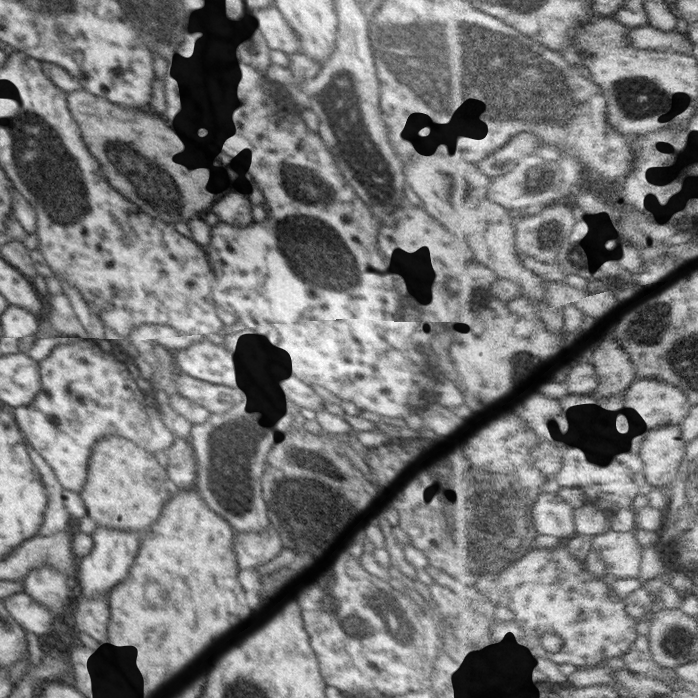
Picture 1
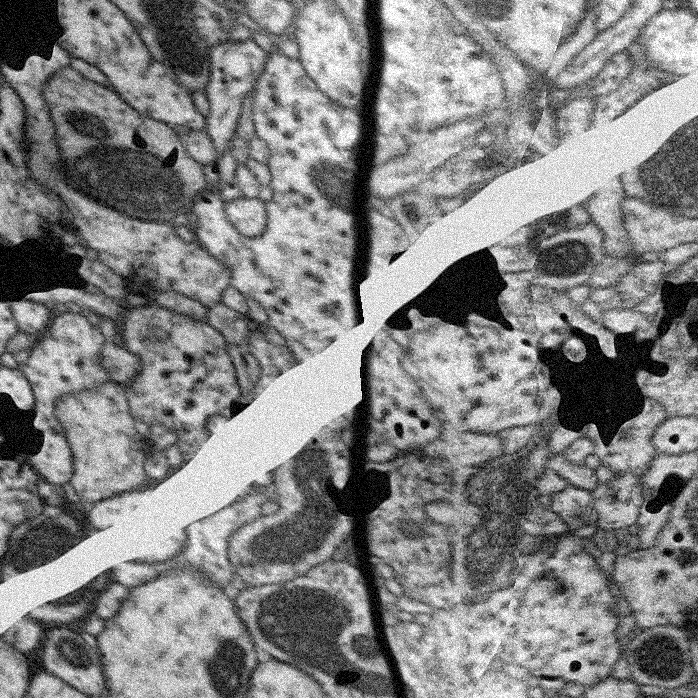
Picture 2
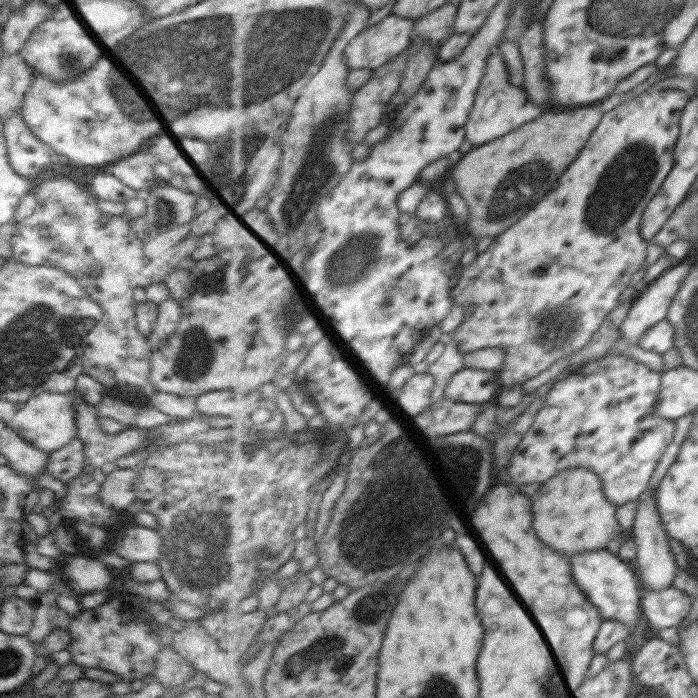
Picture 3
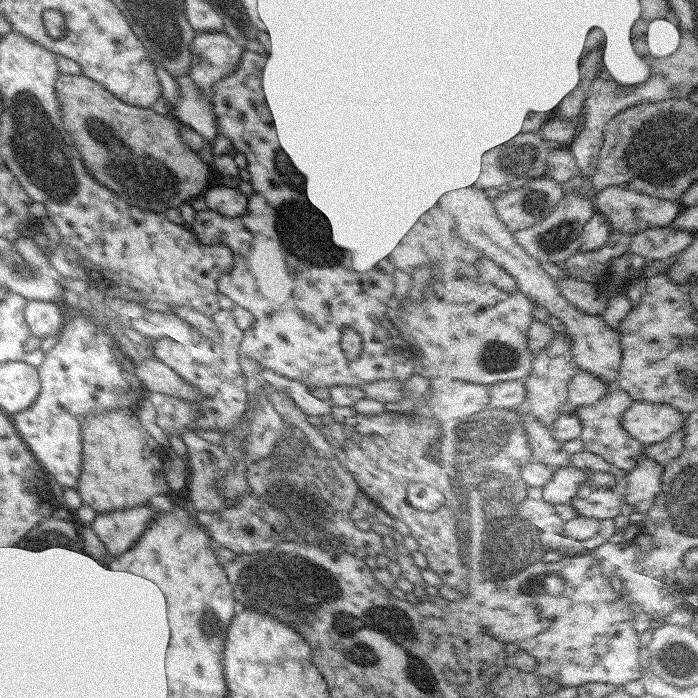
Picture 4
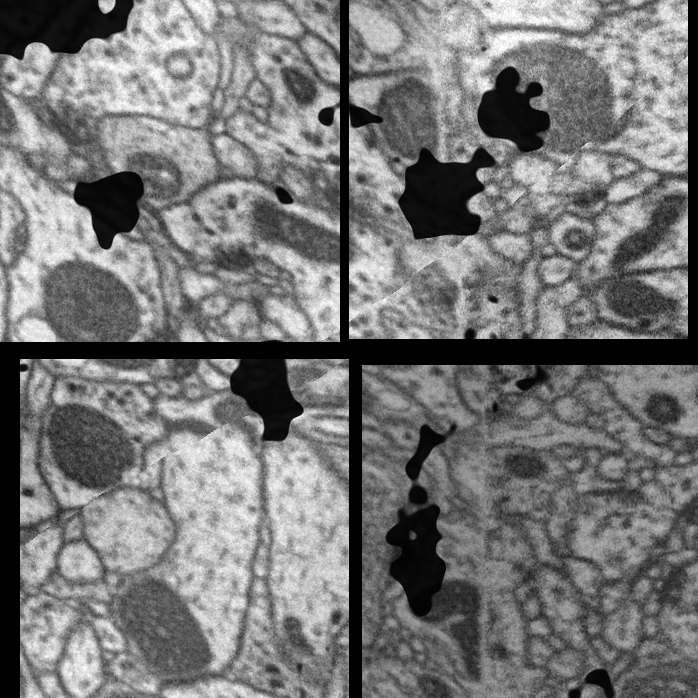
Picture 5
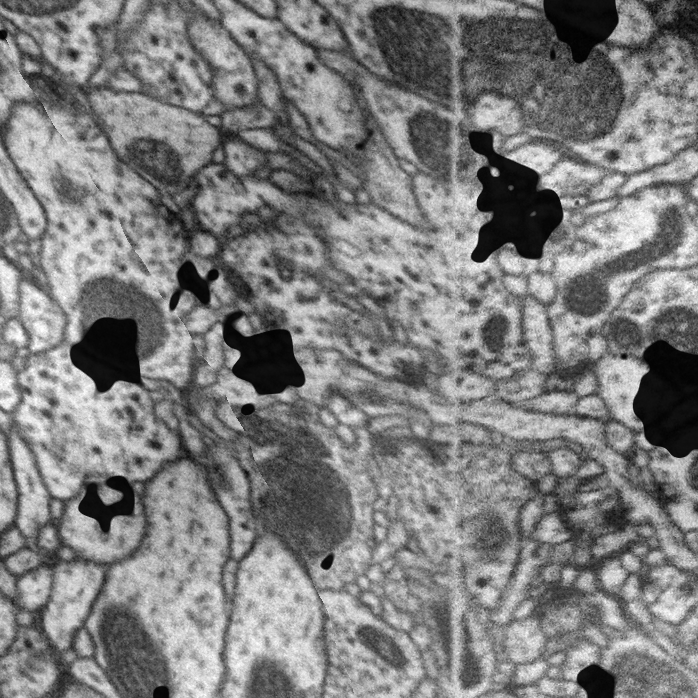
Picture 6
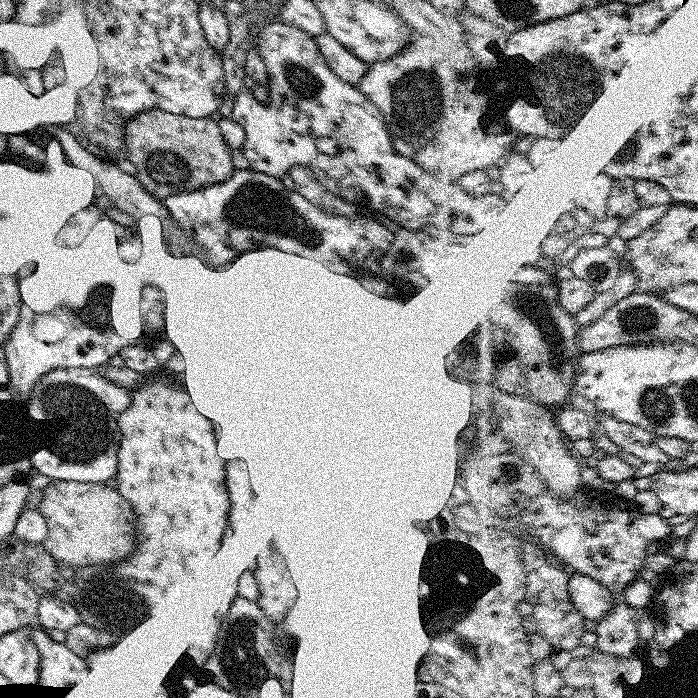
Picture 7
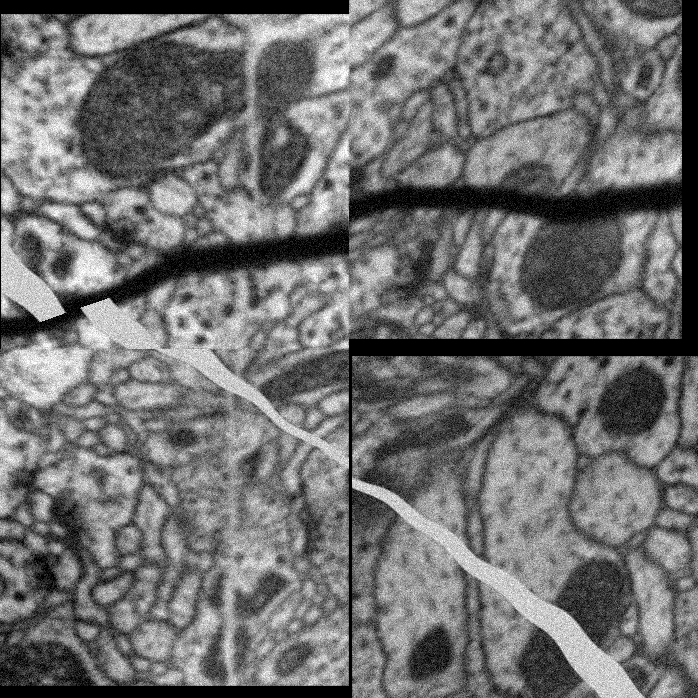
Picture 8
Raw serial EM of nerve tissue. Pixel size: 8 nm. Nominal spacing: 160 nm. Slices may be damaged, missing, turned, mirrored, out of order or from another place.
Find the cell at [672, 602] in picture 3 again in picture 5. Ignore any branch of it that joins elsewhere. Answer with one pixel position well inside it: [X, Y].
[78, 563]

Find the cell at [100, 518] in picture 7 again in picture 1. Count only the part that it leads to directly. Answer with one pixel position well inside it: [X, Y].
[126, 486]

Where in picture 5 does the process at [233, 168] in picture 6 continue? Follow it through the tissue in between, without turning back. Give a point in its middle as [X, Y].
[232, 154]

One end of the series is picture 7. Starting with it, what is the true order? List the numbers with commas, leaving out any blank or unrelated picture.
7, 5, 8, 6, 3, 1, 4, 2

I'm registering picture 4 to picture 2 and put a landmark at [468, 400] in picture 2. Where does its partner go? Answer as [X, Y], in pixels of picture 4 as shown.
[459, 354]

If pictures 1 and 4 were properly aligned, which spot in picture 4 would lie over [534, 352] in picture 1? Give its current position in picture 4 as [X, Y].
[491, 325]

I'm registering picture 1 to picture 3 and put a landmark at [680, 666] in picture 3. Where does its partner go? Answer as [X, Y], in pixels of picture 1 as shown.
[29, 670]

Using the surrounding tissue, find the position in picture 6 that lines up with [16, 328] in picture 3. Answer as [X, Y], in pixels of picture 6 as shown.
[693, 332]

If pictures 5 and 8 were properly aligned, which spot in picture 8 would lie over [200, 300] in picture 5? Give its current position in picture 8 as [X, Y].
[461, 266]

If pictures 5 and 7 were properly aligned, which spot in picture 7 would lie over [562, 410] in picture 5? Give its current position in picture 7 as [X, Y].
[560, 418]

